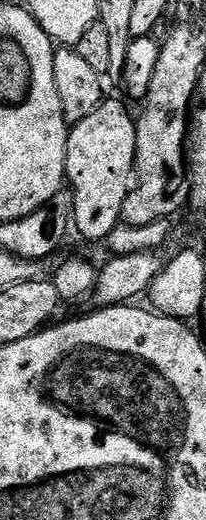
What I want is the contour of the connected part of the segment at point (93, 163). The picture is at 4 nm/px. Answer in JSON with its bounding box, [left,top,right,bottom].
[66,99,136,242]

